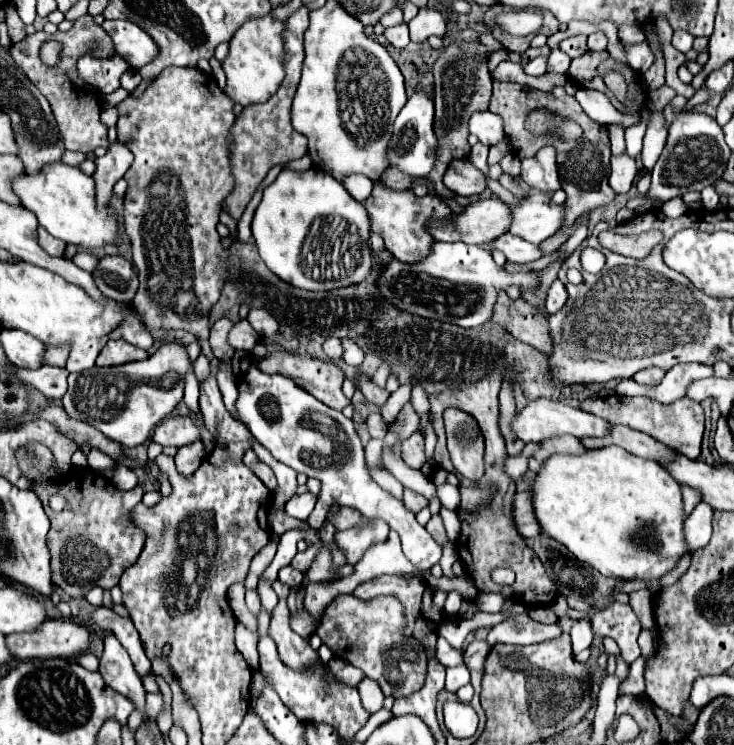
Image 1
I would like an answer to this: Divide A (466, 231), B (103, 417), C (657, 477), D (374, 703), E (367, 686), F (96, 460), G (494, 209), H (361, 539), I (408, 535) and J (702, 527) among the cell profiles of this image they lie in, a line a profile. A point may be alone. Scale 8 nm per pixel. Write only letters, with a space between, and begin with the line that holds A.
A G
B
C
D E
F
H
I
J

